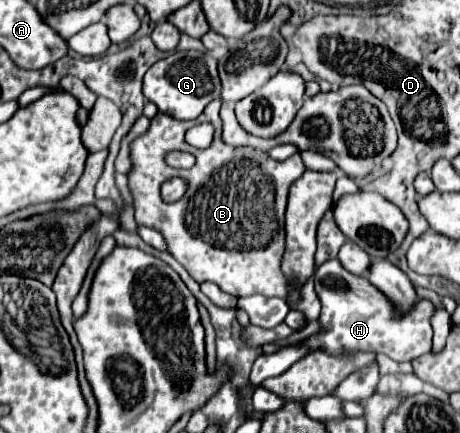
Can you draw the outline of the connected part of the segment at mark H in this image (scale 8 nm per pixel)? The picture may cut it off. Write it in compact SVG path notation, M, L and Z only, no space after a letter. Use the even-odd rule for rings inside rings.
M328 260L322 266L316 268L314 276L328 276L328 280L334 280L334 294L320 294L322 302L322 314L320 314L320 332L312 334L298 346L286 346L272 354L260 354L252 366L250 372L250 384L258 386L270 376L280 376L286 372L294 362L304 358L308 352L322 350L330 356L350 356L356 352L376 352L386 354L388 358L396 362L410 362L426 350L432 348L432 316L436 314L436 306L430 300L418 300L412 310L398 312L398 306L382 294L376 286L372 286L364 276L350 274L340 266L340 262ZM344 288L348 288L348 304L344 296ZM332 306L334 312L328 312L326 308Z

